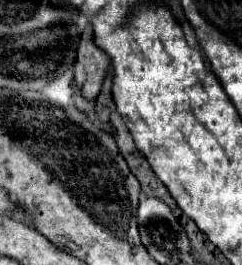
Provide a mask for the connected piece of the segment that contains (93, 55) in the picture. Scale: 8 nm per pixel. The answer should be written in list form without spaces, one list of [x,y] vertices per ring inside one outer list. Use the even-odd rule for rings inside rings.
[[[86,28],[74,64],[74,82],[86,100],[94,100],[98,96],[108,64],[108,56],[94,46],[90,28]]]

